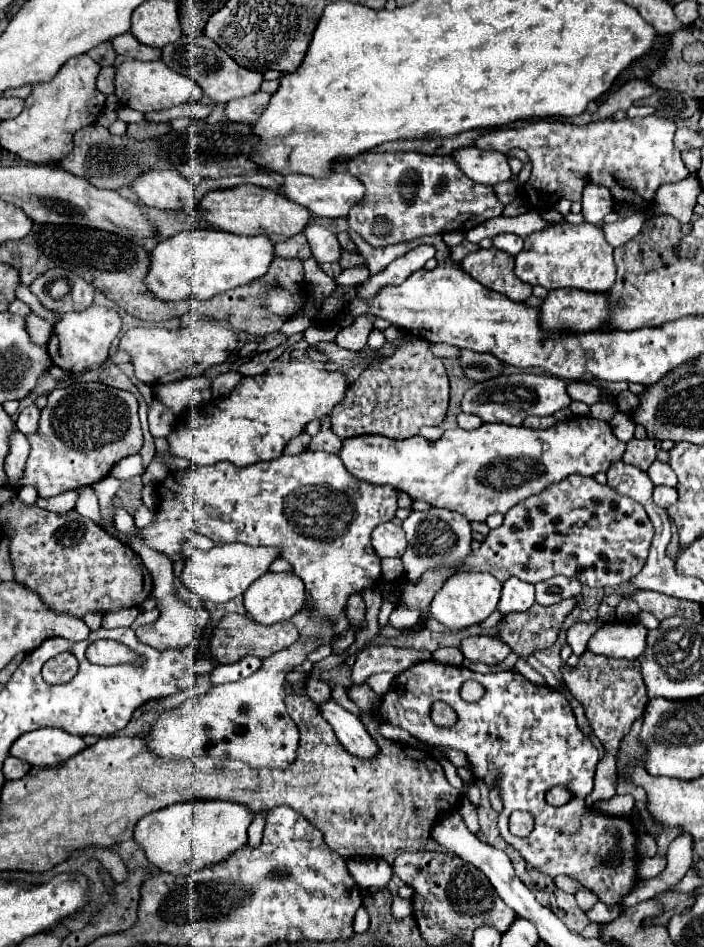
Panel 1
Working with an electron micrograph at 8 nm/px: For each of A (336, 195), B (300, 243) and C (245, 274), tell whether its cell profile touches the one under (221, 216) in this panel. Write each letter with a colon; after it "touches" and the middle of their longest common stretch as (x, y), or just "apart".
A: touches (296, 204)
B: touches (288, 237)
C: touches (241, 234)

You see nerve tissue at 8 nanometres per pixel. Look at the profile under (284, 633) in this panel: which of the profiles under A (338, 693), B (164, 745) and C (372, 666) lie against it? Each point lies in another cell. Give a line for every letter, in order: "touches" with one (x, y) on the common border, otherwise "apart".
A: apart
B: touches (280, 649)
C: apart

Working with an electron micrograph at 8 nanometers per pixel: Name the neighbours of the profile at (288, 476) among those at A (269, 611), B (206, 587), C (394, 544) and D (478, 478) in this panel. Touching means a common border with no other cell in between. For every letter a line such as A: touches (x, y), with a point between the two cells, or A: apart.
A: touches (303, 583)
B: touches (252, 545)
C: touches (370, 538)
D: touches (364, 480)

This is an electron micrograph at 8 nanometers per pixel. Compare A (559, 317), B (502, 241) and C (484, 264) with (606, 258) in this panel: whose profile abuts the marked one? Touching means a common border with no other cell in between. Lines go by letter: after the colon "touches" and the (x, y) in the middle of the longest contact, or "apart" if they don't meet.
A: touches (579, 289)
B: touches (522, 248)
C: touches (517, 276)

